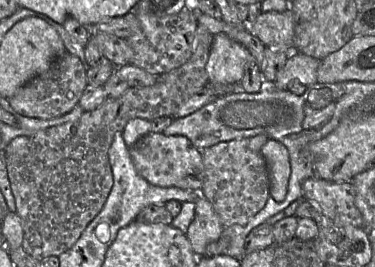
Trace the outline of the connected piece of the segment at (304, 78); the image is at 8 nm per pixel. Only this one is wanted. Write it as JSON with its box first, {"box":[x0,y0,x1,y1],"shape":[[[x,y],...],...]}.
{"box":[268,52,320,90],"shape":[[[291,52],[290,55],[288,56],[288,60],[284,67],[281,69],[281,71],[278,73],[275,81],[273,83],[268,83],[272,86],[274,86],[276,89],[279,90],[287,90],[288,84],[292,80],[298,80],[302,84],[304,84],[306,87],[318,83],[318,78],[317,78],[317,70],[320,64],[320,60],[302,54],[298,52]]]}

